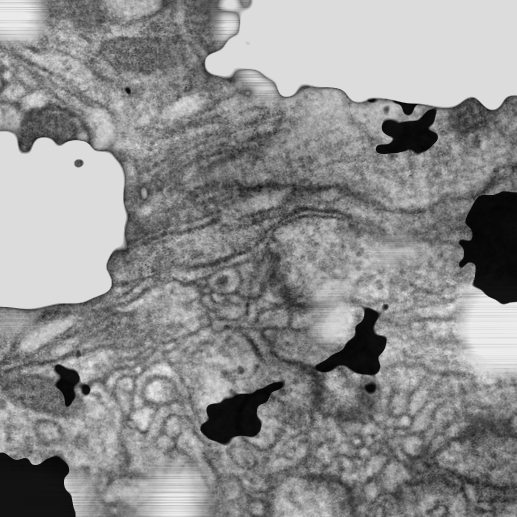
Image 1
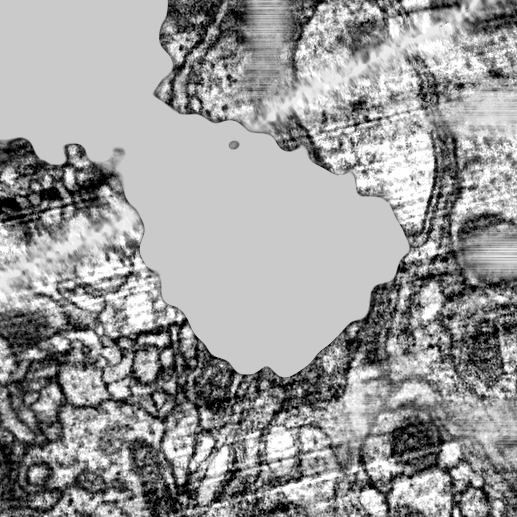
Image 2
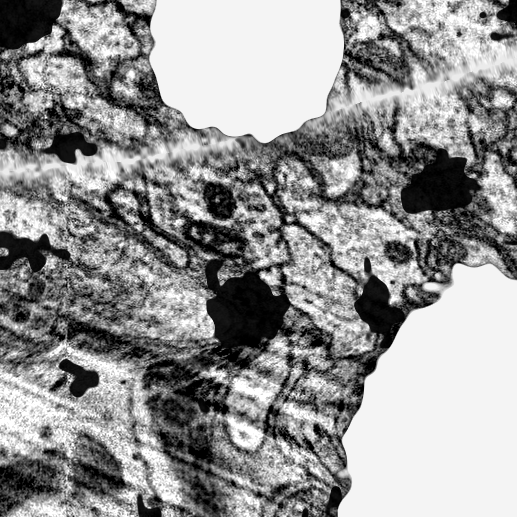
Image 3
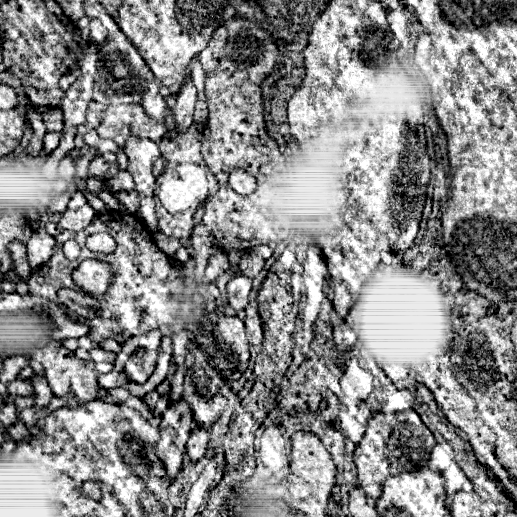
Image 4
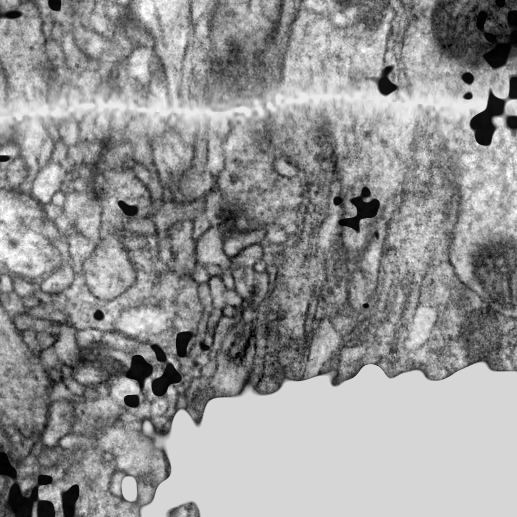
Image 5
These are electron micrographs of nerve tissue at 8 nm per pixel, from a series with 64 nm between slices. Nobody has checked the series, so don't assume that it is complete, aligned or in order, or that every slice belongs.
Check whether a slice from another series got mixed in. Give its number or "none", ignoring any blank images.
3

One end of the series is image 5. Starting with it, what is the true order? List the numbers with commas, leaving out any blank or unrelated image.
5, 1, 2, 4

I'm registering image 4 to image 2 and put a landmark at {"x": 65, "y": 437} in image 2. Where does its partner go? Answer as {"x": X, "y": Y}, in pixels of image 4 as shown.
{"x": 57, "y": 442}

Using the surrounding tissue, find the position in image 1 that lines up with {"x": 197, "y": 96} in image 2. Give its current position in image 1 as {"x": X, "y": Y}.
{"x": 430, "y": 293}

